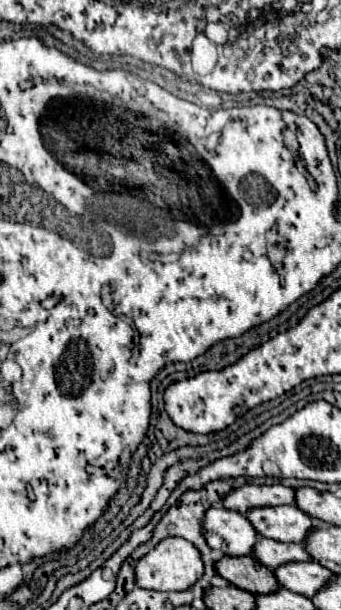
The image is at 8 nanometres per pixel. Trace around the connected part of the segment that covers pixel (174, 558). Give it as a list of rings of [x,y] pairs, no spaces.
[[[167,537],[153,551],[149,551],[135,569],[137,585],[155,591],[185,591],[203,577],[203,561],[199,549],[183,537]]]

